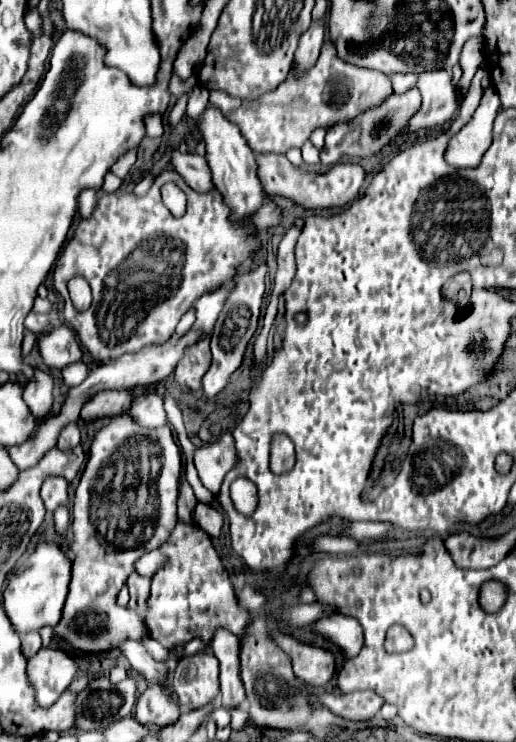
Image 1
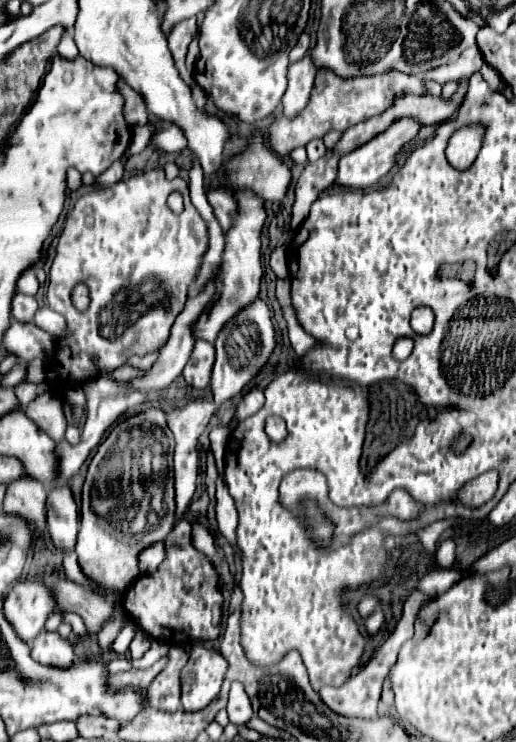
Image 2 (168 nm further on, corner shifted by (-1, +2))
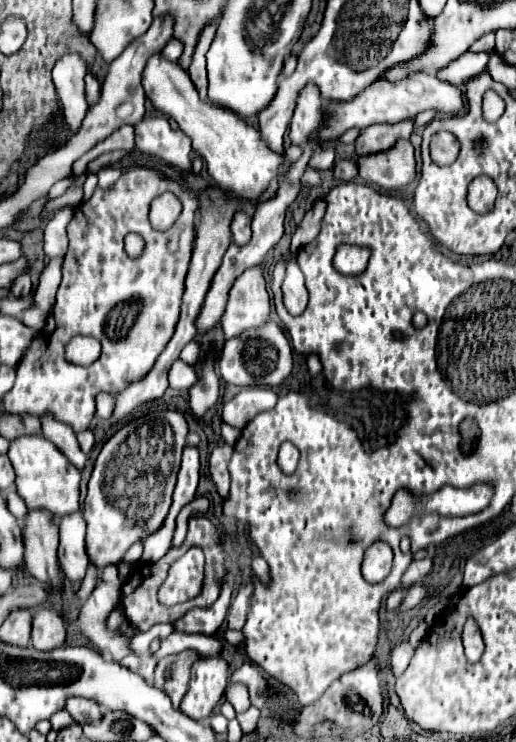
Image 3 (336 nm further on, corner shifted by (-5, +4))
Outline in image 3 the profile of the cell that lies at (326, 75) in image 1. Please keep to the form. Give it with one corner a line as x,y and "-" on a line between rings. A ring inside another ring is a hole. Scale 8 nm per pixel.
414,72
414,76
408,76
398,84
386,84
386,80
378,80
376,84
370,84
366,90
362,90
350,102
328,102
326,110
330,112
330,128
326,128
326,142
336,140
350,128
366,128
382,122
396,124
424,110
436,110
436,112
454,116
462,110
462,106
464,106
464,90
460,90
458,86
446,80
440,80
434,74

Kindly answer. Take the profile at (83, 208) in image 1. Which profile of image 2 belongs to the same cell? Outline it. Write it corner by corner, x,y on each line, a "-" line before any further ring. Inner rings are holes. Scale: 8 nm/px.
70,168
67,172
67,186
70,192
78,192
82,188
82,176
74,168

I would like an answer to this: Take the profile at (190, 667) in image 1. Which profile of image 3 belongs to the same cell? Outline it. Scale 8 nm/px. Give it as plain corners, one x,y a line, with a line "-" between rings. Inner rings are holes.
202,658
192,668
190,688
180,710
192,720
206,720
224,696
228,682
228,662
224,658

